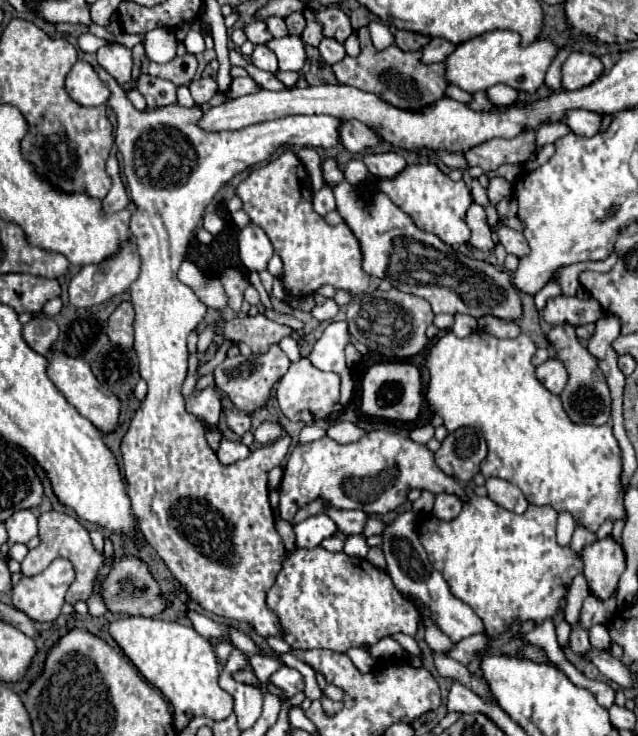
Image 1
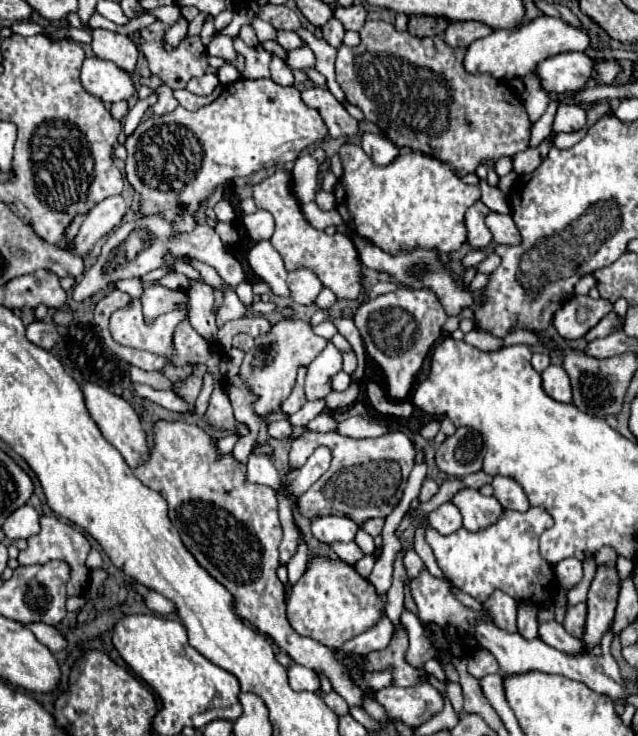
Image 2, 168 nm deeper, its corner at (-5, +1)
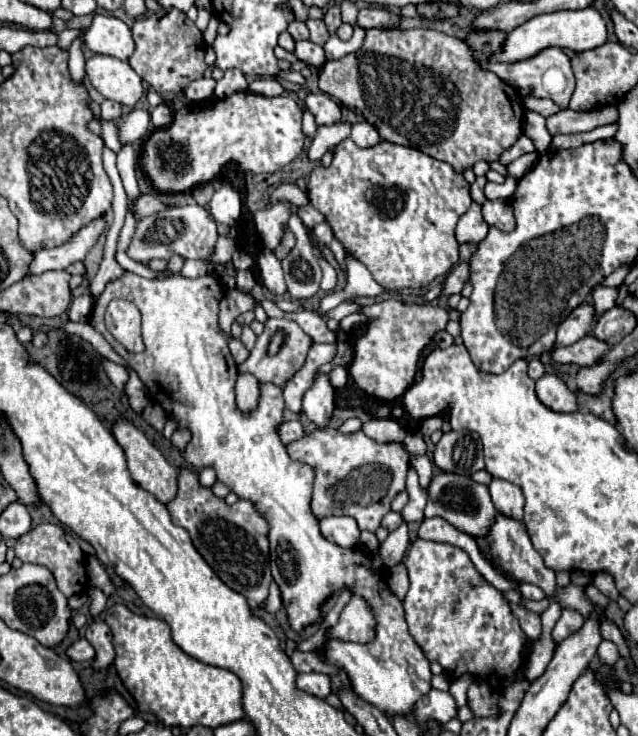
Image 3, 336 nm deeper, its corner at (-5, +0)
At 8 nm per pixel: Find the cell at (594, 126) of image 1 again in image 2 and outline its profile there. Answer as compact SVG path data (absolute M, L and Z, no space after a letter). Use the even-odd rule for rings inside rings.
M561 104L553 120L553 132L577 132L585 126L585 110L581 106Z

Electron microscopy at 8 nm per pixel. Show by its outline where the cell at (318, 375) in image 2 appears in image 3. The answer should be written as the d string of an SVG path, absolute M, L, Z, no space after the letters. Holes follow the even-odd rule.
M315 373L311 387L303 395L303 413L317 425L325 427L335 407L335 391L329 373Z

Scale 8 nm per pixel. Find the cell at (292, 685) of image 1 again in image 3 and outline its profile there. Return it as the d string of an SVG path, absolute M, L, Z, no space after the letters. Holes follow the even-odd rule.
M299 673L297 687L309 695L325 699L331 693L331 681L325 673Z

